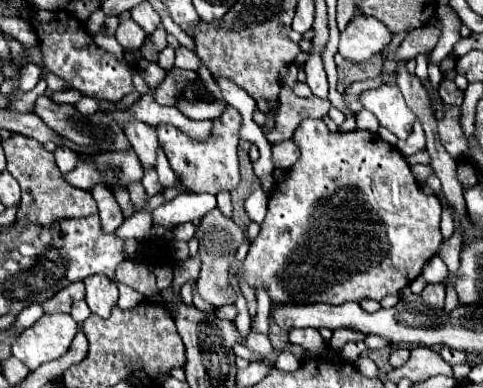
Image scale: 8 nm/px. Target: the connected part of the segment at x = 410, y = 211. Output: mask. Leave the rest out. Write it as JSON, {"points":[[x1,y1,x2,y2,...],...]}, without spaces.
{"points":[[306,119,292,141,300,147,300,159,270,193,268,215,260,223,260,233,244,259,248,283,266,287,274,305,342,305,364,297,380,301,386,295,398,295,422,273,426,261,438,253,442,243,438,197,422,191,404,155,382,141,378,133,360,129,332,133,322,119]]}

